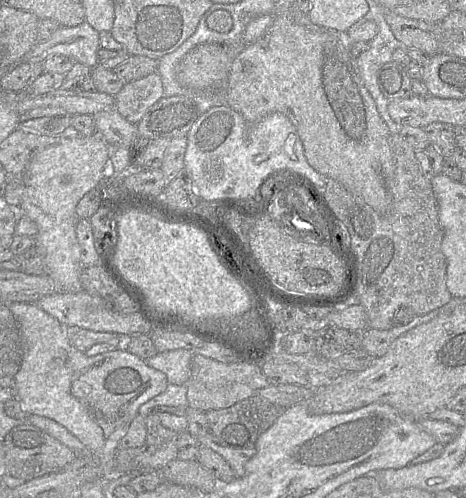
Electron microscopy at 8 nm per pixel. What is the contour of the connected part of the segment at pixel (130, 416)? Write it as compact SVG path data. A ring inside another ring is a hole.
M12 302L9 303L9 310L18 323L22 341L23 359L14 379L16 397L23 410L27 414L52 419L76 436L95 455L95 462L100 467L101 482L109 482L126 474L118 469L116 453L119 443L139 413L139 408L166 390L169 384L167 376L124 348L87 356L71 345L66 335L66 326L36 303Z

